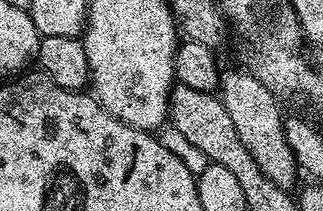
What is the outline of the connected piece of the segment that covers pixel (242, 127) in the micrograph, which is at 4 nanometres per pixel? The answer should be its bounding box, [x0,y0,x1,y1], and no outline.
[220,68,300,190]

